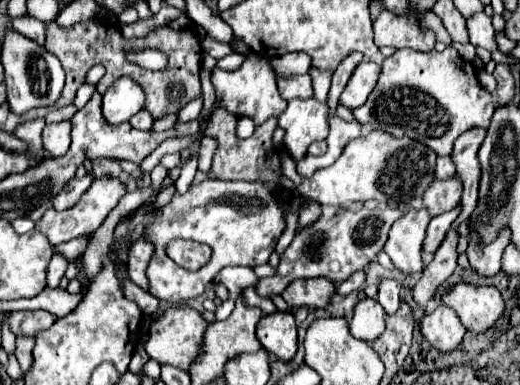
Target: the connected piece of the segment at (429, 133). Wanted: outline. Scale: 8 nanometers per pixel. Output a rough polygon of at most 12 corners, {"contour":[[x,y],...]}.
{"contour":[[452,47],[384,59],[358,123],[438,157],[488,127],[492,95]]}

